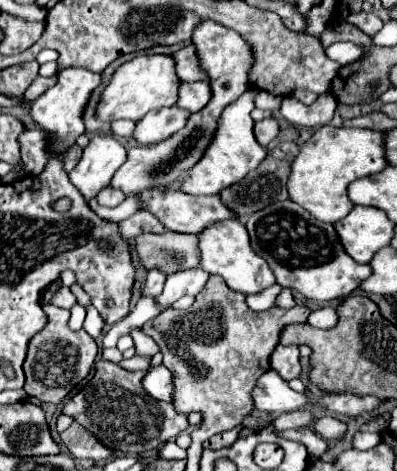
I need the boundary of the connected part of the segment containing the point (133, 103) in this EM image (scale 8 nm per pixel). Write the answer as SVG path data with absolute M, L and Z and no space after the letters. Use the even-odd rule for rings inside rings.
M141 55L127 63L123 63L111 83L105 87L101 95L101 103L97 105L97 117L101 121L117 121L131 119L139 121L145 113L159 107L173 107L177 103L179 93L179 77L175 71L175 59L171 55Z

